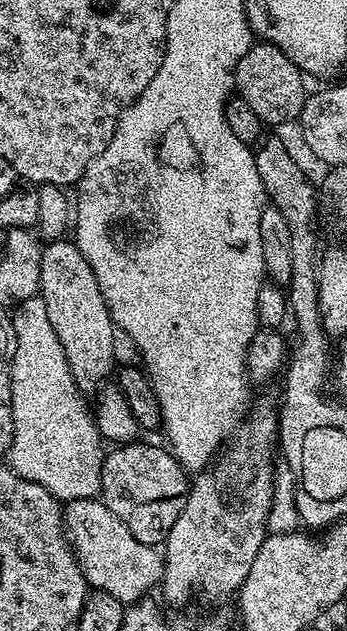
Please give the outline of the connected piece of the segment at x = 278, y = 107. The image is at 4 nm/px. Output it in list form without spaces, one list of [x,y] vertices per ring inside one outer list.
[[[256,41],[242,57],[242,61],[238,61],[234,91],[242,101],[246,101],[246,105],[250,105],[250,109],[254,109],[254,113],[258,113],[261,123],[295,124],[304,108],[304,82],[305,76],[294,65],[294,61],[282,53],[282,49],[272,43]]]

